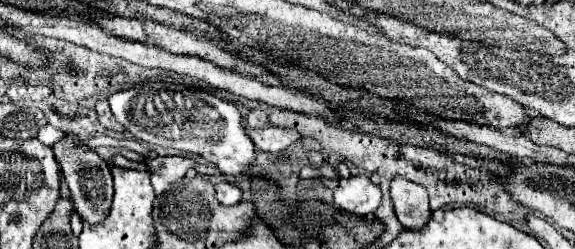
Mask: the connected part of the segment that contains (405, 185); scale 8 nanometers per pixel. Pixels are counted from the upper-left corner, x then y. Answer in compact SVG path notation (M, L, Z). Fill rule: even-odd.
M394 178L390 196L394 202L394 210L398 220L408 230L420 230L430 220L428 208L428 192L424 186L408 182L404 178Z

